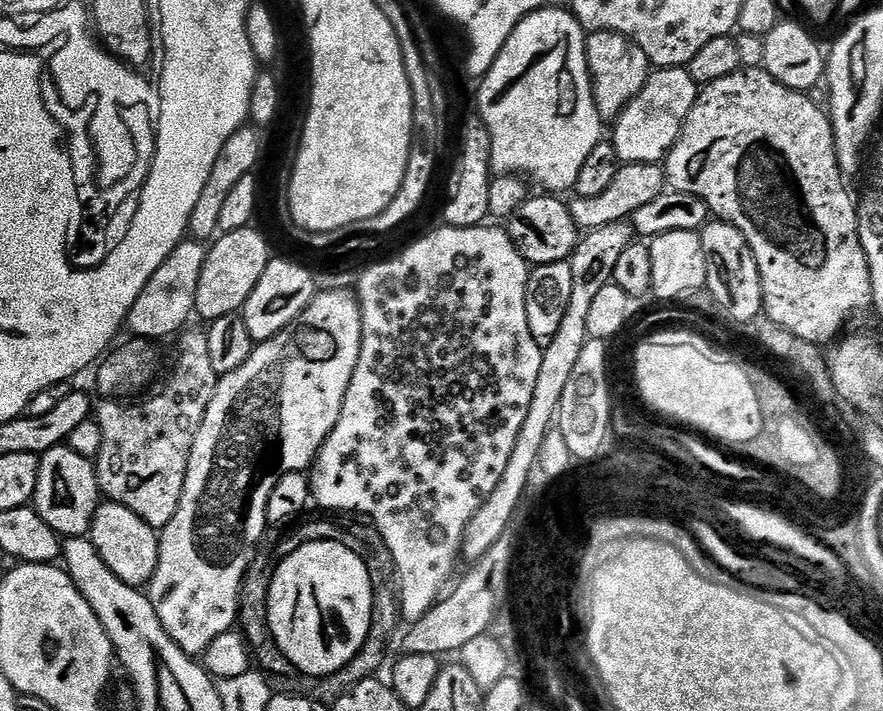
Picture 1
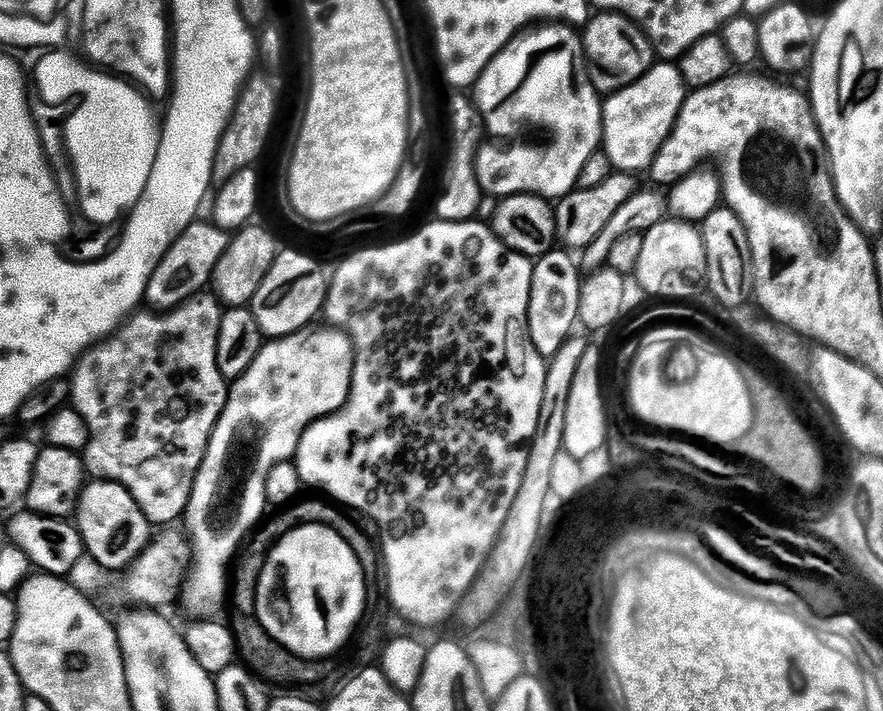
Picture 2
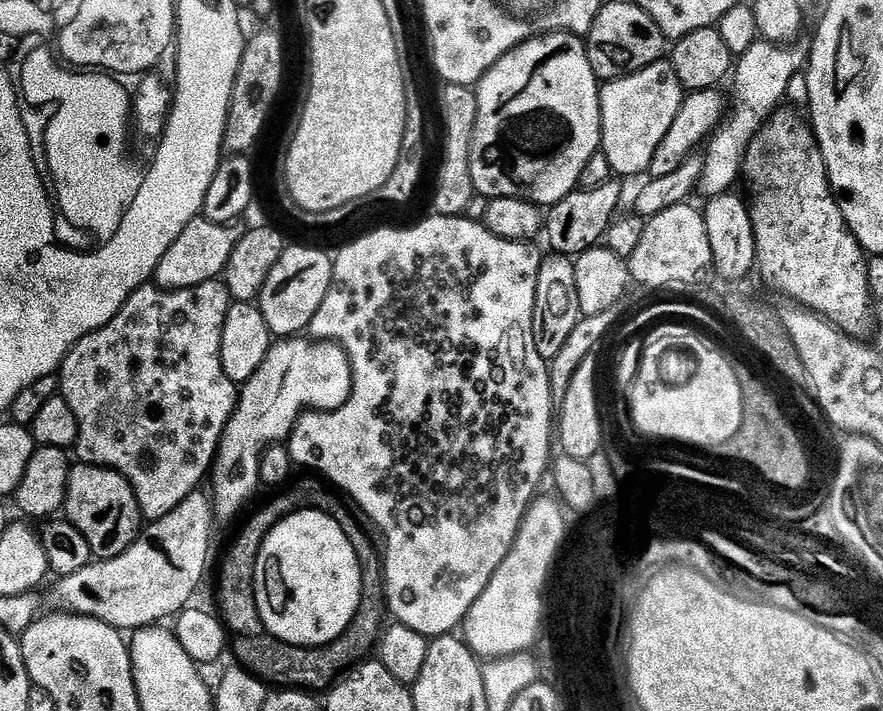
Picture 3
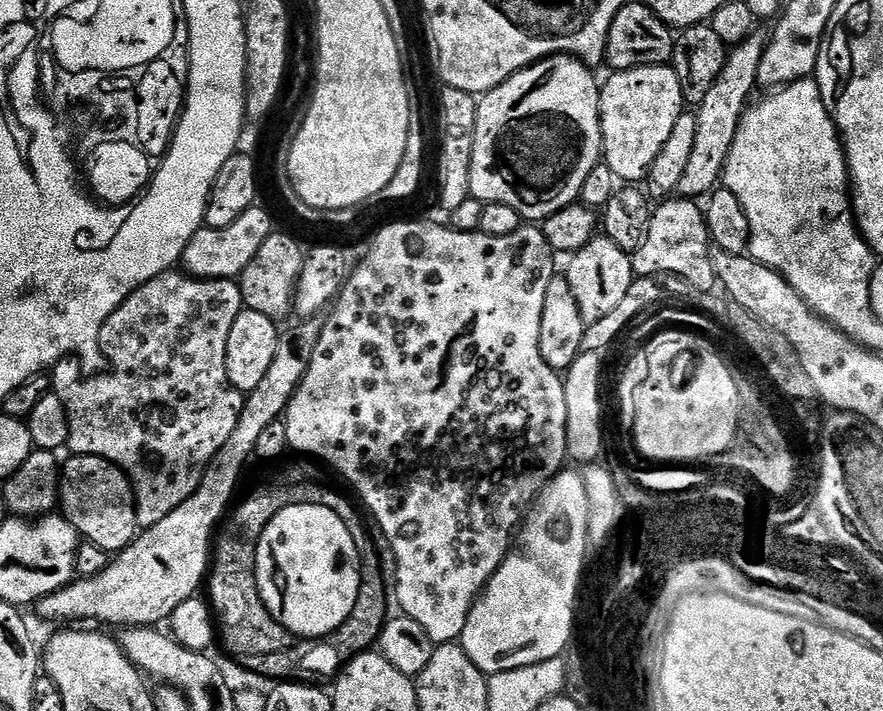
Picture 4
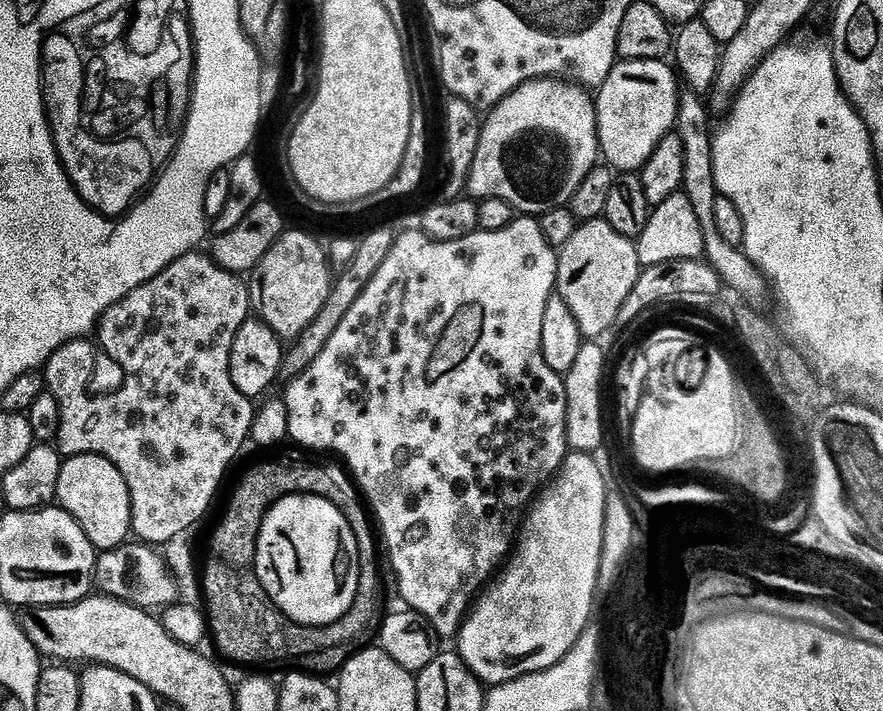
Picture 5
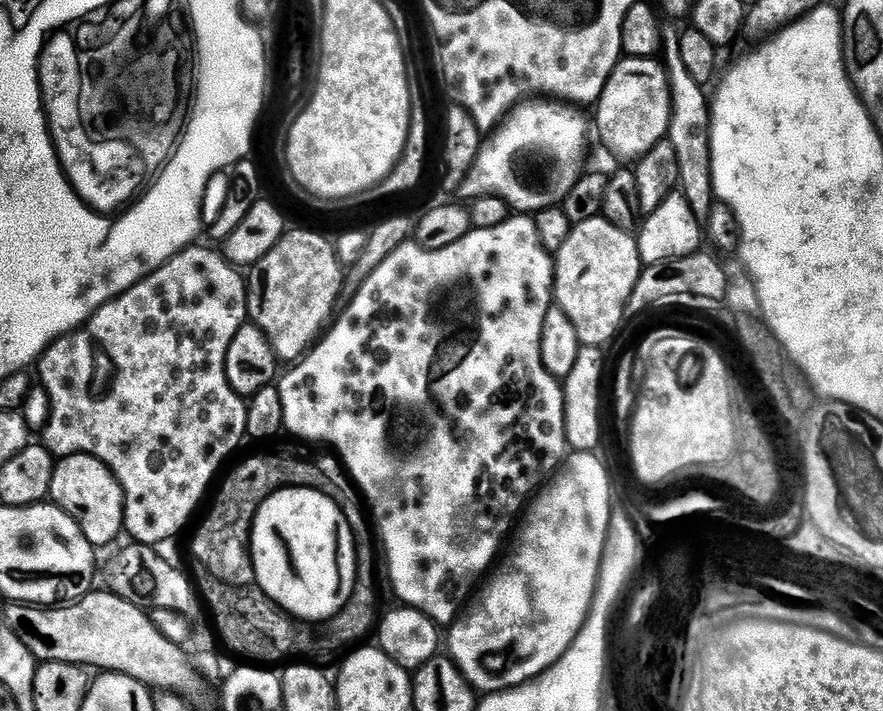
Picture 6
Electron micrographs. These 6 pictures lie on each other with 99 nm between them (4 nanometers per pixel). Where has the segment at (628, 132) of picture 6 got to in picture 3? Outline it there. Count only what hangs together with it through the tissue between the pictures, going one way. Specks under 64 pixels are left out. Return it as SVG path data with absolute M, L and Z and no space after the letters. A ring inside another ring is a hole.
M671 63L646 66L621 80L607 81L600 90L600 127L602 152L617 177L640 176L648 172L654 150L666 138L686 92Z

